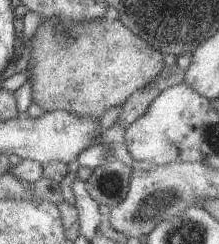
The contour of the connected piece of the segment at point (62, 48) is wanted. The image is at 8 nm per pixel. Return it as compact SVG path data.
M52 16L39 23L28 43L30 43L30 58L25 71L29 73L31 103L37 103L43 112L62 110L79 116L99 118L111 107L124 103L131 93L146 85L166 67L162 62L163 54L125 28L118 18L113 20L105 18L94 18L88 21L70 20L65 21L62 27L62 23L55 21L55 17Z

